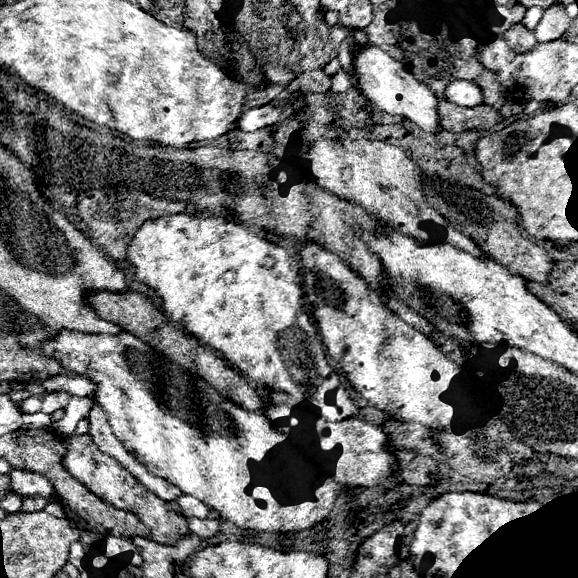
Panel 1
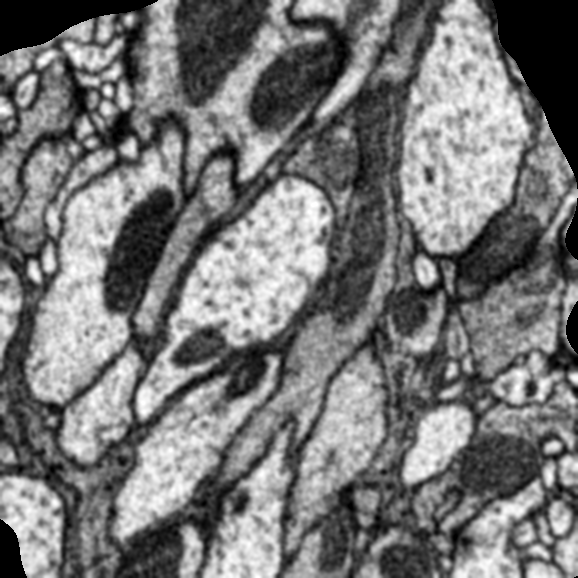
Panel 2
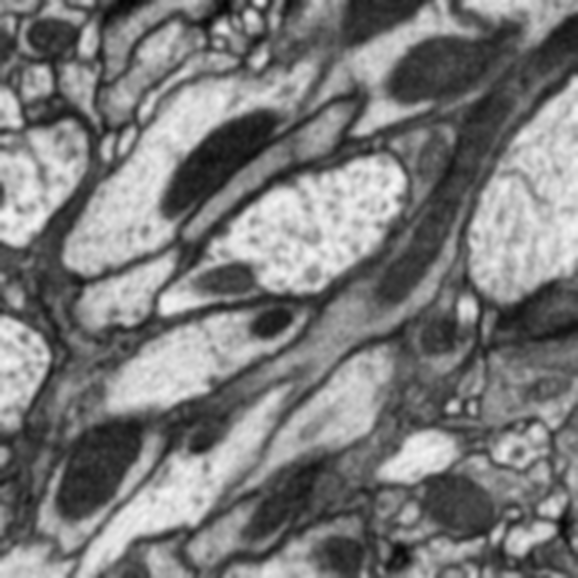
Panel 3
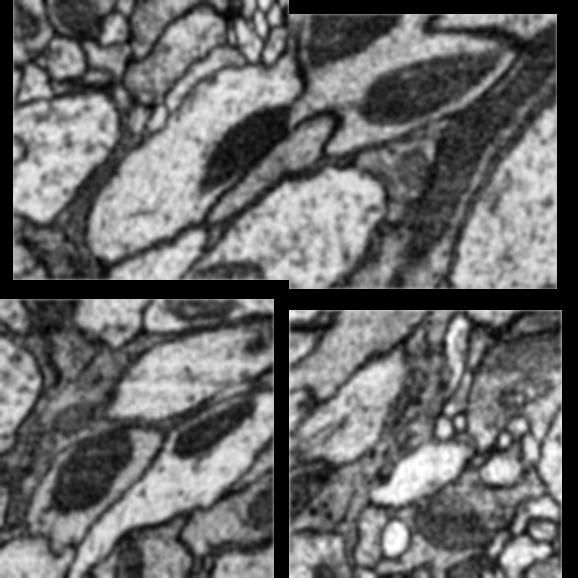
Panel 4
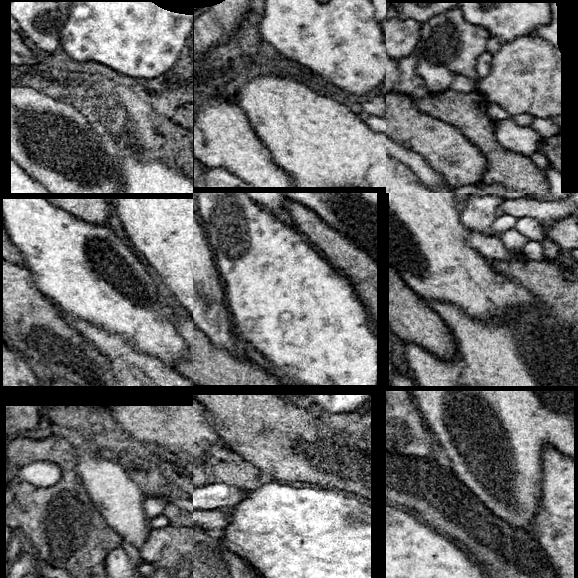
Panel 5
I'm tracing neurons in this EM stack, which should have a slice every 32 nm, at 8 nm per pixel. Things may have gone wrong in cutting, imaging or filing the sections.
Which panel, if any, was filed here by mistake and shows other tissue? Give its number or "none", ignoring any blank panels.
none

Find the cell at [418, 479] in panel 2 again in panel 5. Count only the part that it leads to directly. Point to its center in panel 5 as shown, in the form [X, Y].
[119, 500]

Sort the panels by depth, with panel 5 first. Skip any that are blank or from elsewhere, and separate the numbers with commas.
5, 4, 1, 3, 2

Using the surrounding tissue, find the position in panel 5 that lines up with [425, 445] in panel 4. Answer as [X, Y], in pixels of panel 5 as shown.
[138, 489]

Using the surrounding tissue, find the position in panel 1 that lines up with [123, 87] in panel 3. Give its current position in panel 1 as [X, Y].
[149, 515]

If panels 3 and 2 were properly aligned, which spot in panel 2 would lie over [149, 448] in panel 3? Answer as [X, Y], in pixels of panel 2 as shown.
[191, 534]

